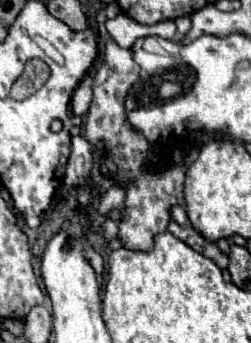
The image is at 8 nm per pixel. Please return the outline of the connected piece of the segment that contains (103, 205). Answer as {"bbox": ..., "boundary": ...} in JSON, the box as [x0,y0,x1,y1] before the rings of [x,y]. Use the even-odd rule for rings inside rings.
{"bbox":[97,185,125,215],"boundary":[[[113,185],[101,199],[97,213],[105,215],[112,209],[124,207],[125,191],[120,185]]]}

